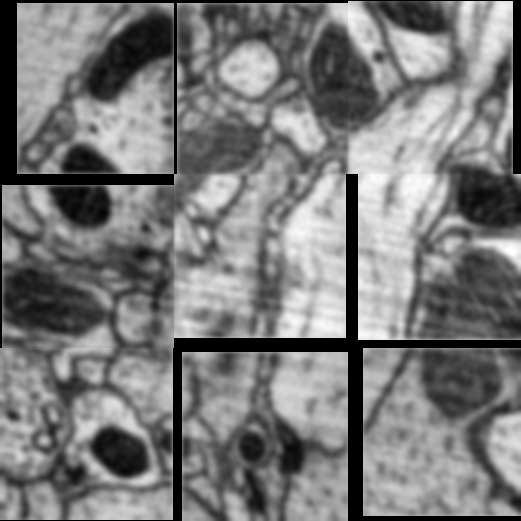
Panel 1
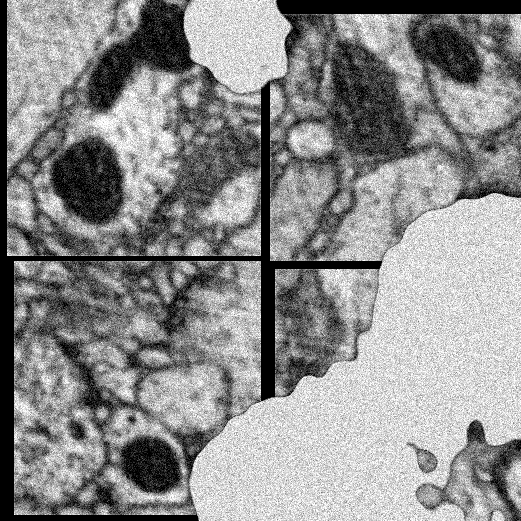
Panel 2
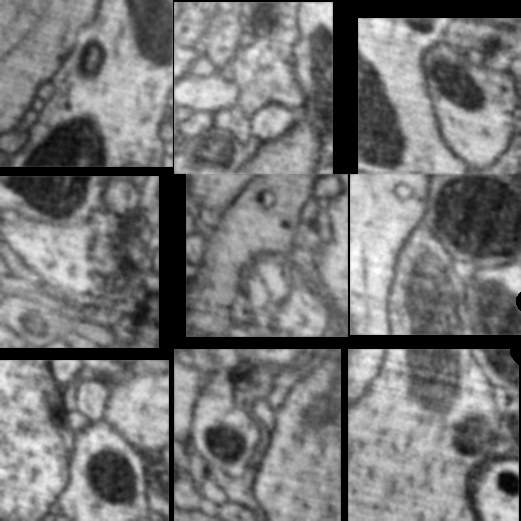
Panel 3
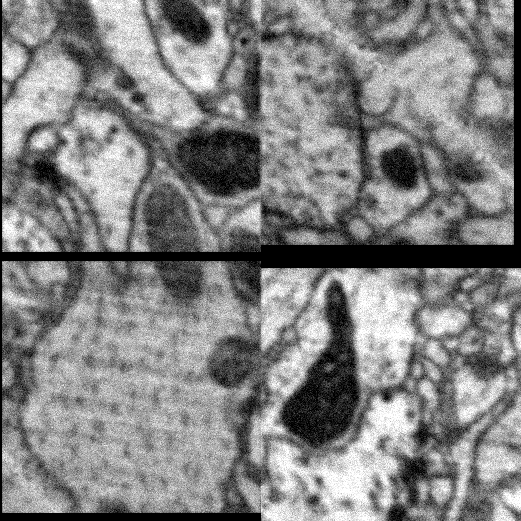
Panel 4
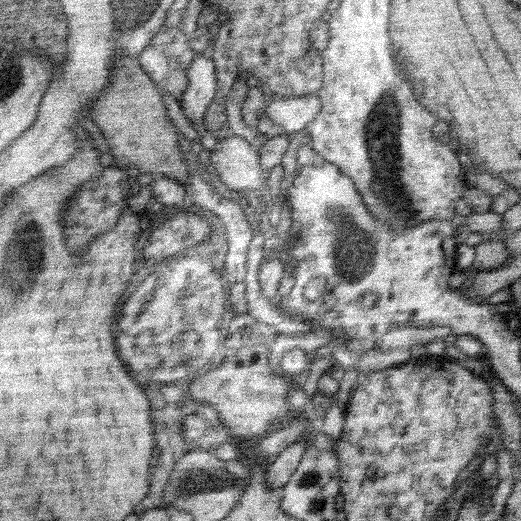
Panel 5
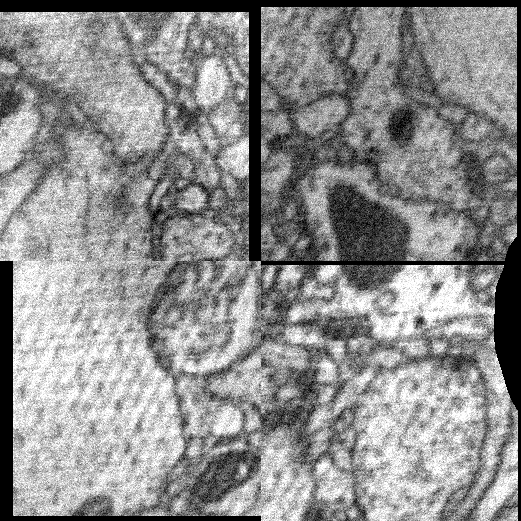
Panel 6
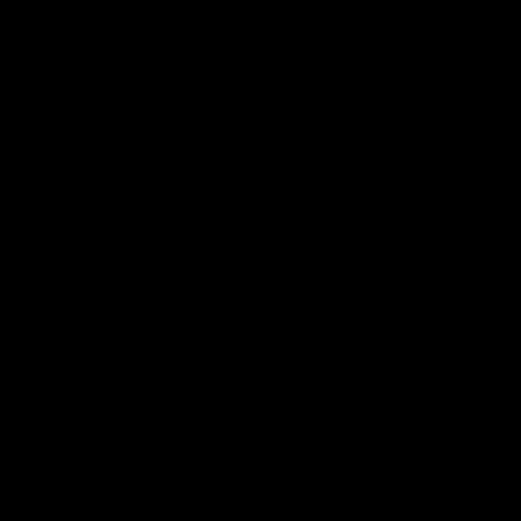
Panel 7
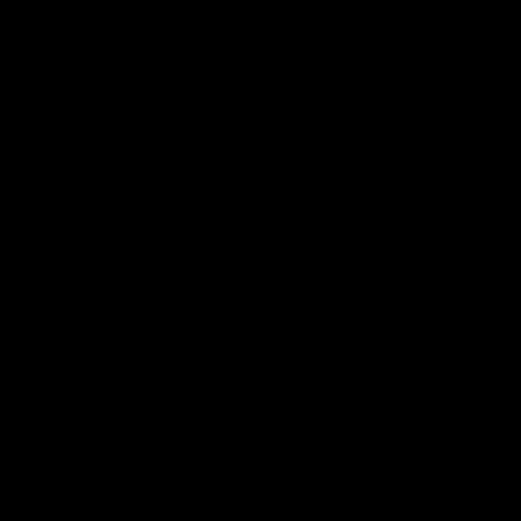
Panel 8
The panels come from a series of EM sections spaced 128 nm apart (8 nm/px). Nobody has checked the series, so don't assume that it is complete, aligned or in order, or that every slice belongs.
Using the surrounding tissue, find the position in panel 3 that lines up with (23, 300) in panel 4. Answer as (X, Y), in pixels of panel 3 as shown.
(270, 354)

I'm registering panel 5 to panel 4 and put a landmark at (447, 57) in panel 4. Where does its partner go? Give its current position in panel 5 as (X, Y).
(250, 386)

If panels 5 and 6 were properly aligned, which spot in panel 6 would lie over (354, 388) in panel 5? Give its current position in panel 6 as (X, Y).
(373, 387)

